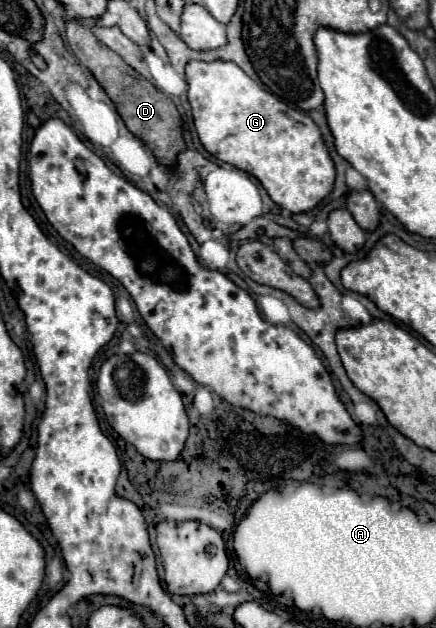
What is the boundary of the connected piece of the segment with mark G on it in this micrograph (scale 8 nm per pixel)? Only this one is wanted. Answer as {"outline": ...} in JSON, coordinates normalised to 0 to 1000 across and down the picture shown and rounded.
{"outline":[[[440,96],[427,105],[431,124],[431,162],[440,169],[445,201],[463,232],[486,245],[500,248],[505,258],[532,261],[569,277],[578,277],[615,312],[647,331],[670,341],[716,334],[757,303],[766,293],[766,258],[739,226],[734,207],[720,194],[693,197],[661,182],[661,169],[633,156],[628,150],[601,143],[555,108],[523,96]]]}

